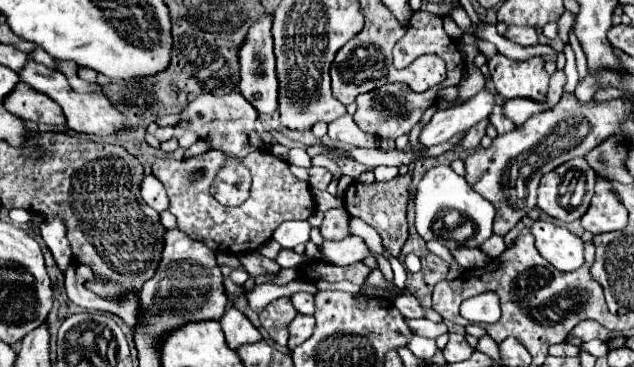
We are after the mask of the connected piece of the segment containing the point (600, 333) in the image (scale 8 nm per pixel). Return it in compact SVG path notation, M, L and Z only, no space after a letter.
M581 321L579 325L575 325L569 333L571 337L579 339L579 341L591 341L591 339L601 339L601 341L609 341L611 337L615 337L613 331L601 327L599 323L593 321Z

